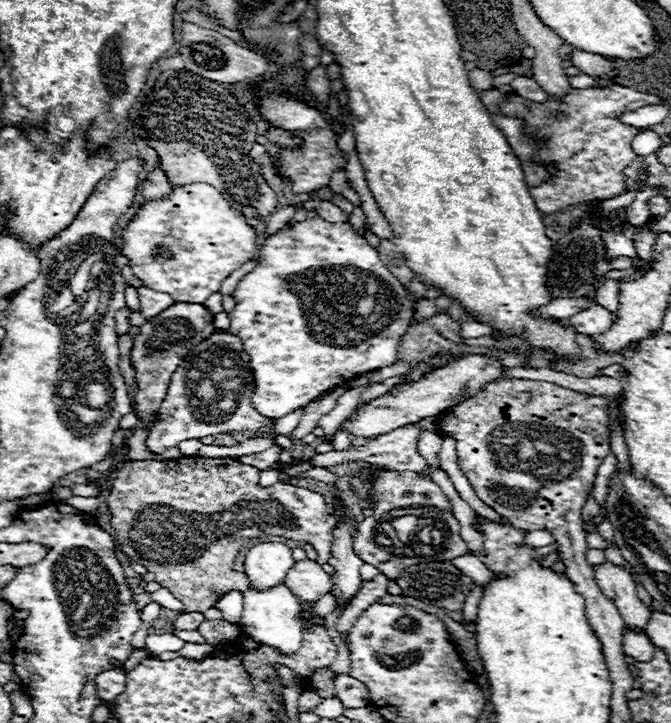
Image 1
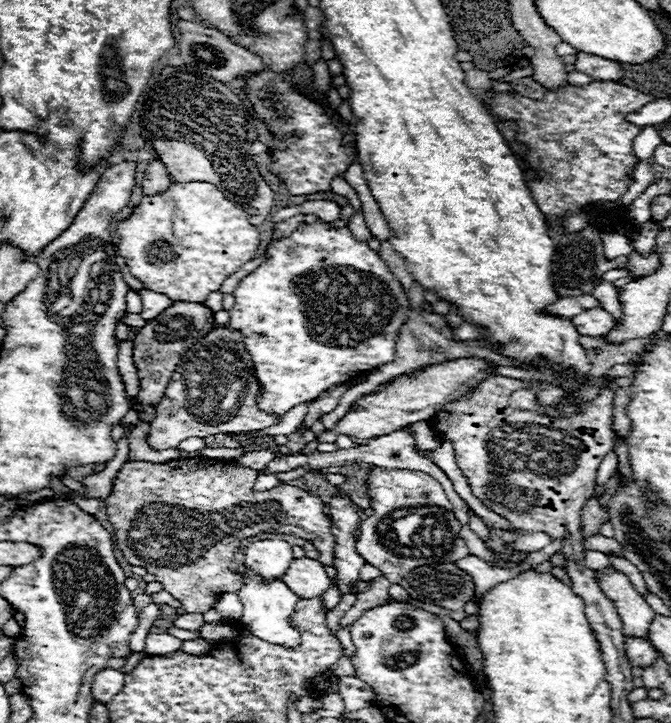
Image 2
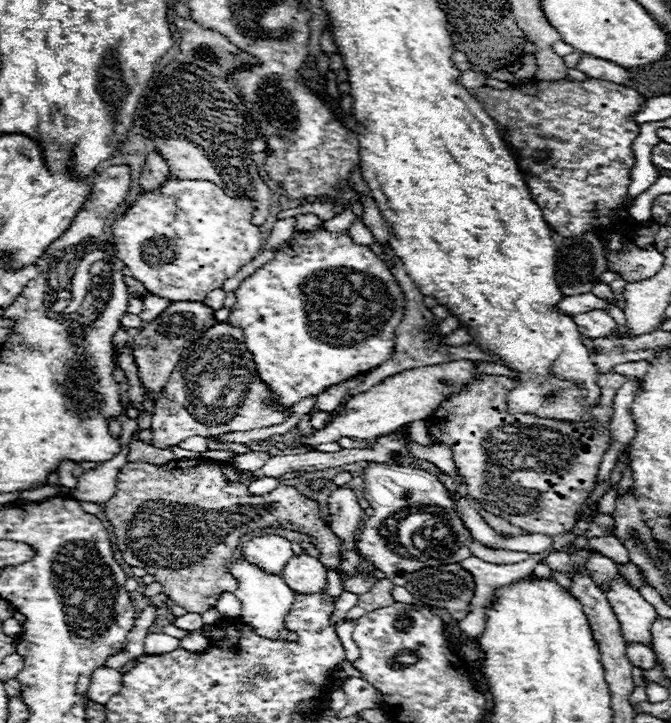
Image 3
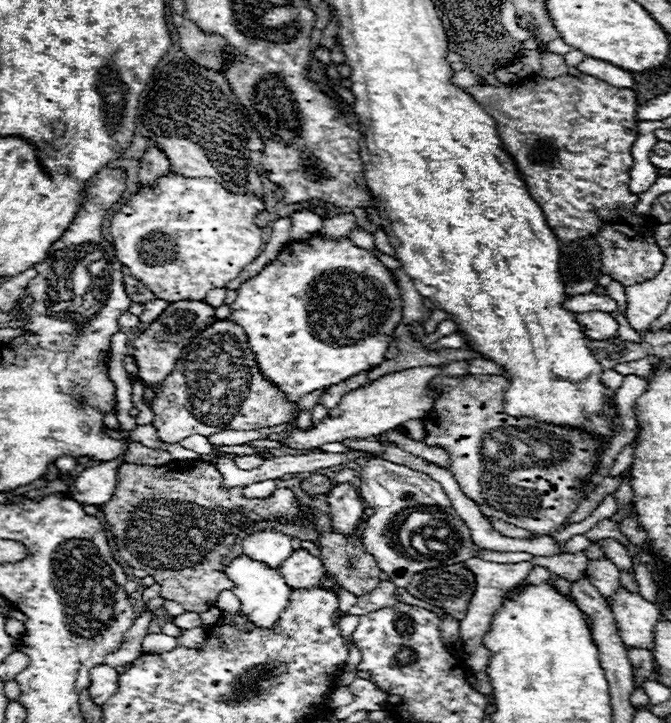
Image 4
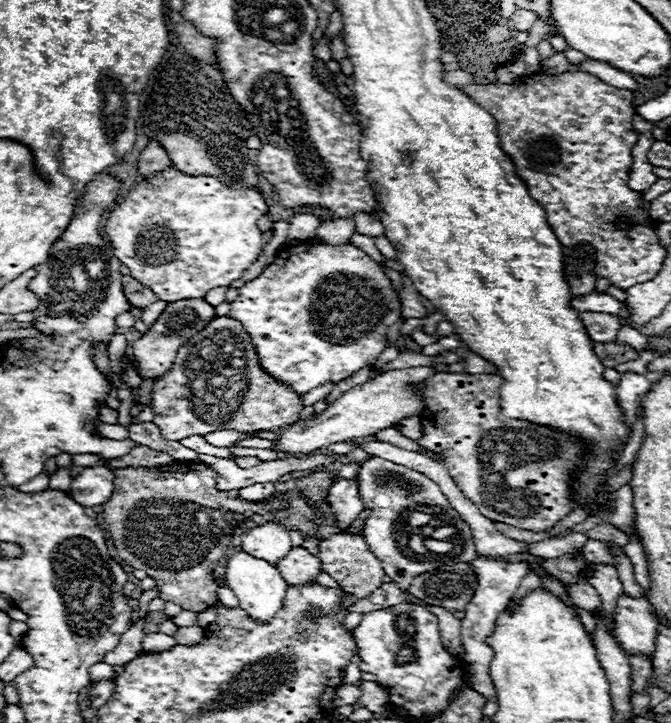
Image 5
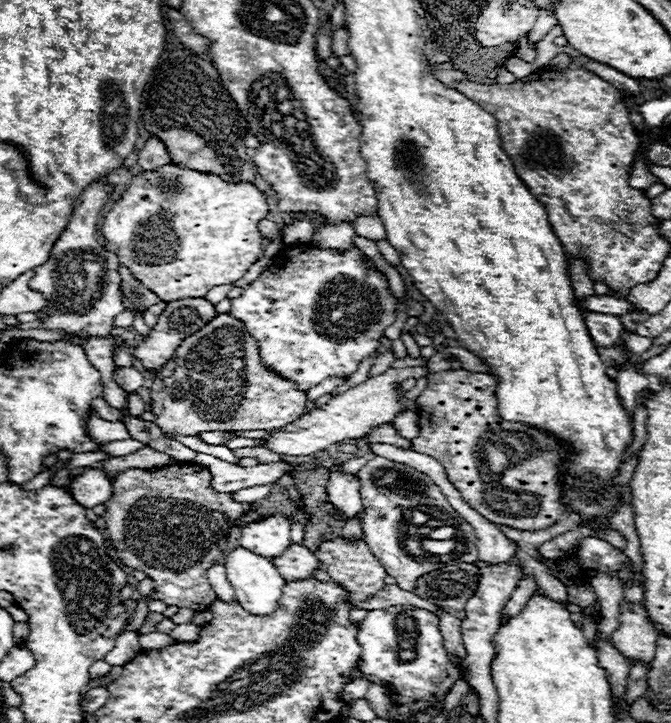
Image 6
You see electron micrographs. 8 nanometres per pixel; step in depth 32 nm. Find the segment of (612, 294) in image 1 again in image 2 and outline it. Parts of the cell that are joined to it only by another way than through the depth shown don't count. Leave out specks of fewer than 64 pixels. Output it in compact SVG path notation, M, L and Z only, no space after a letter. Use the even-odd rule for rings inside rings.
M604 282L592 290L596 300L602 304L602 308L608 308L608 312L614 314L616 320L620 320L620 302L618 302L618 288L612 282Z

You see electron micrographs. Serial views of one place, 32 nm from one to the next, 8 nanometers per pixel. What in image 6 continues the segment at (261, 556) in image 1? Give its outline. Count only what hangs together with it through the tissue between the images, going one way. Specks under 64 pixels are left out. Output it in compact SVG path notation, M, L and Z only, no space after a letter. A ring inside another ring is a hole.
M282 514L252 522L242 530L240 546L248 548L258 556L274 560L282 556L290 546L290 524Z

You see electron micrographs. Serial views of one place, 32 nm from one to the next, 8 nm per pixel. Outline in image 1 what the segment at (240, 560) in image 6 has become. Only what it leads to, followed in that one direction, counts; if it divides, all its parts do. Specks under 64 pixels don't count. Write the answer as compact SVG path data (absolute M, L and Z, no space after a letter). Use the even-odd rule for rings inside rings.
M284 584L264 592L248 588L242 594L244 594L244 610L240 630L252 636L256 642L276 648L282 654L298 652L302 646L302 620L300 620L300 602L296 600L296 596Z

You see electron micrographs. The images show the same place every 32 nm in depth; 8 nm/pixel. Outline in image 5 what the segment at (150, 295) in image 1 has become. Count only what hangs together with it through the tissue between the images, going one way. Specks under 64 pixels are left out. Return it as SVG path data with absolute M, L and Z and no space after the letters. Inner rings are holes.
M156 300L154 304L150 304L150 306L146 306L144 310L142 310L142 322L146 324L146 326L152 326L154 324L154 320L164 312L164 308L168 306L168 302L164 302L164 300Z

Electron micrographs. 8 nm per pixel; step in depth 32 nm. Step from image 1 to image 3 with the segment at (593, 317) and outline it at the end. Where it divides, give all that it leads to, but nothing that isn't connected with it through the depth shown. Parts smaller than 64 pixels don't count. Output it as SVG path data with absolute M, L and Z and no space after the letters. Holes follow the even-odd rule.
M590 310L574 316L578 330L588 338L608 338L616 330L616 322L606 310Z

